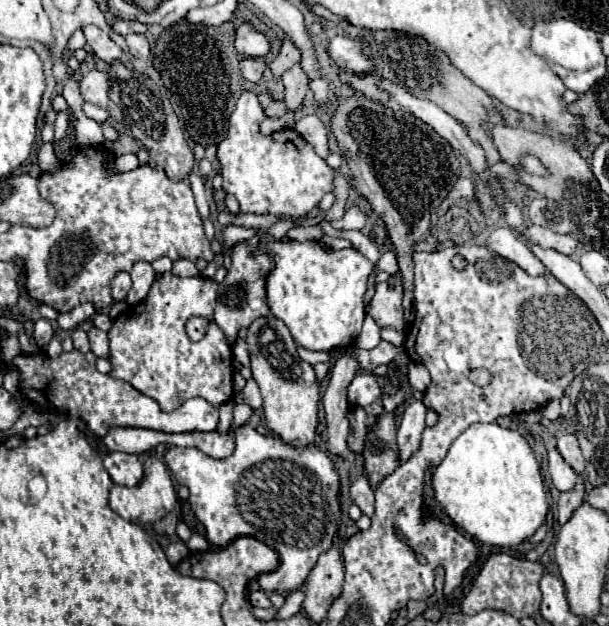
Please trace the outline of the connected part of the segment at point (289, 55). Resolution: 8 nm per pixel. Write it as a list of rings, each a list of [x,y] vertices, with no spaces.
[[[283,37],[281,51],[279,51],[279,55],[275,57],[275,61],[269,67],[271,67],[275,77],[281,77],[295,63],[301,63],[301,51],[299,51],[299,47],[289,37]]]

